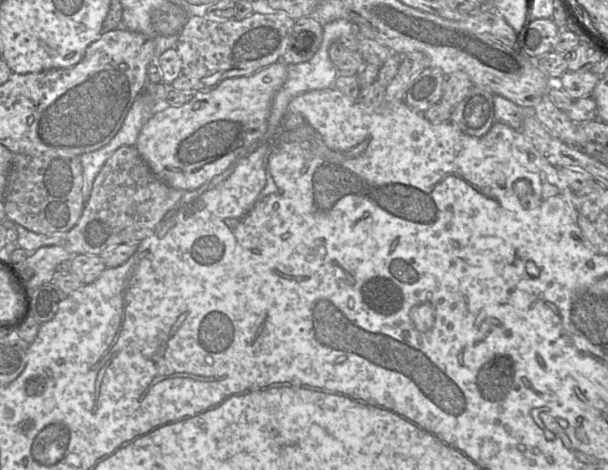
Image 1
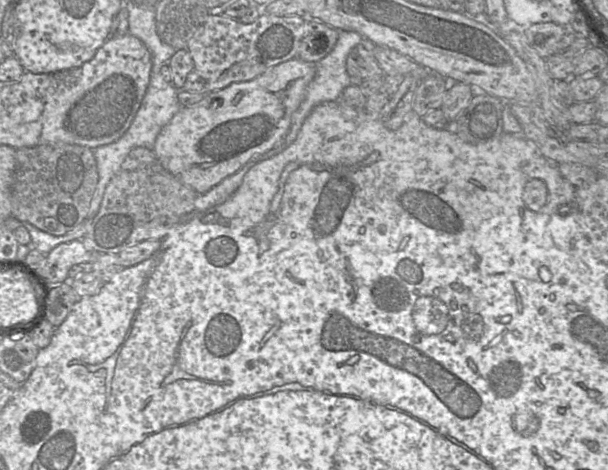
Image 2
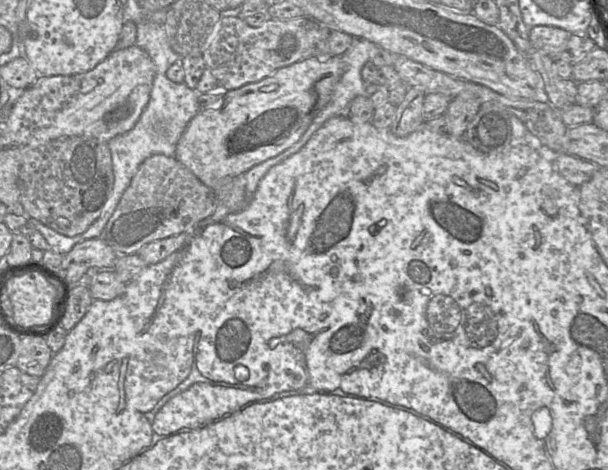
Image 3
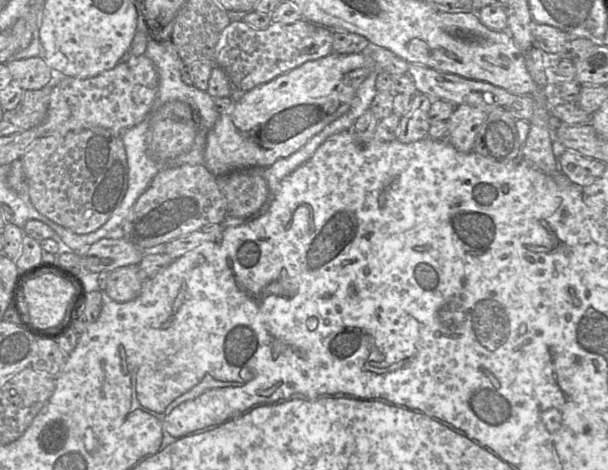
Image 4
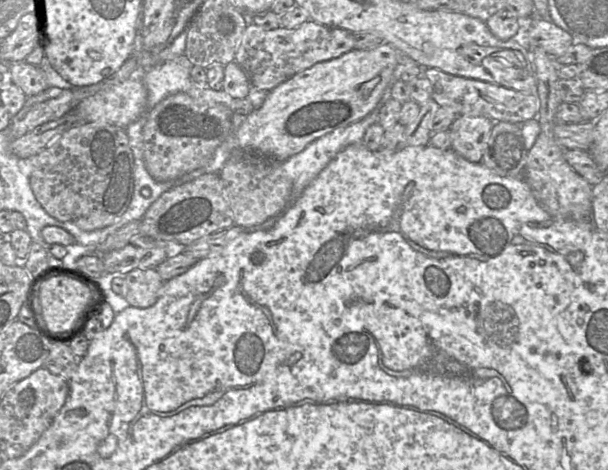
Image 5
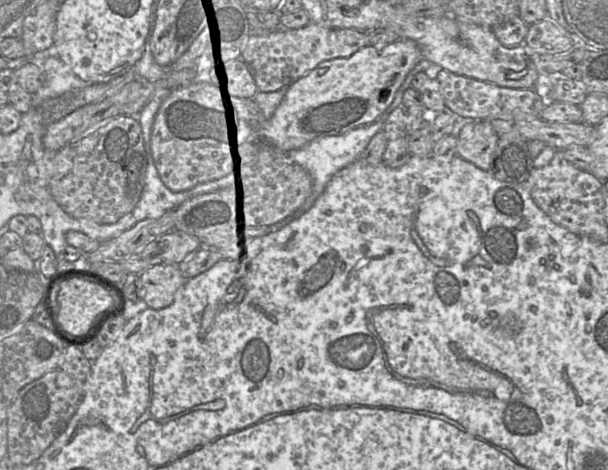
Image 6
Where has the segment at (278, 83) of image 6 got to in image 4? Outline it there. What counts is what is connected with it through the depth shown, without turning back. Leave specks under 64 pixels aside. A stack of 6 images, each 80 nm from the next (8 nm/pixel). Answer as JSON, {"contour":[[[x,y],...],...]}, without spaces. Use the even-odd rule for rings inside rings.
{"contour":[[[243,19],[232,22],[220,33],[214,48],[214,65],[222,68],[233,88],[229,98],[238,98],[256,86],[265,84],[304,63],[333,53],[330,28],[301,19],[292,24],[272,22],[265,29],[255,29]]]}

